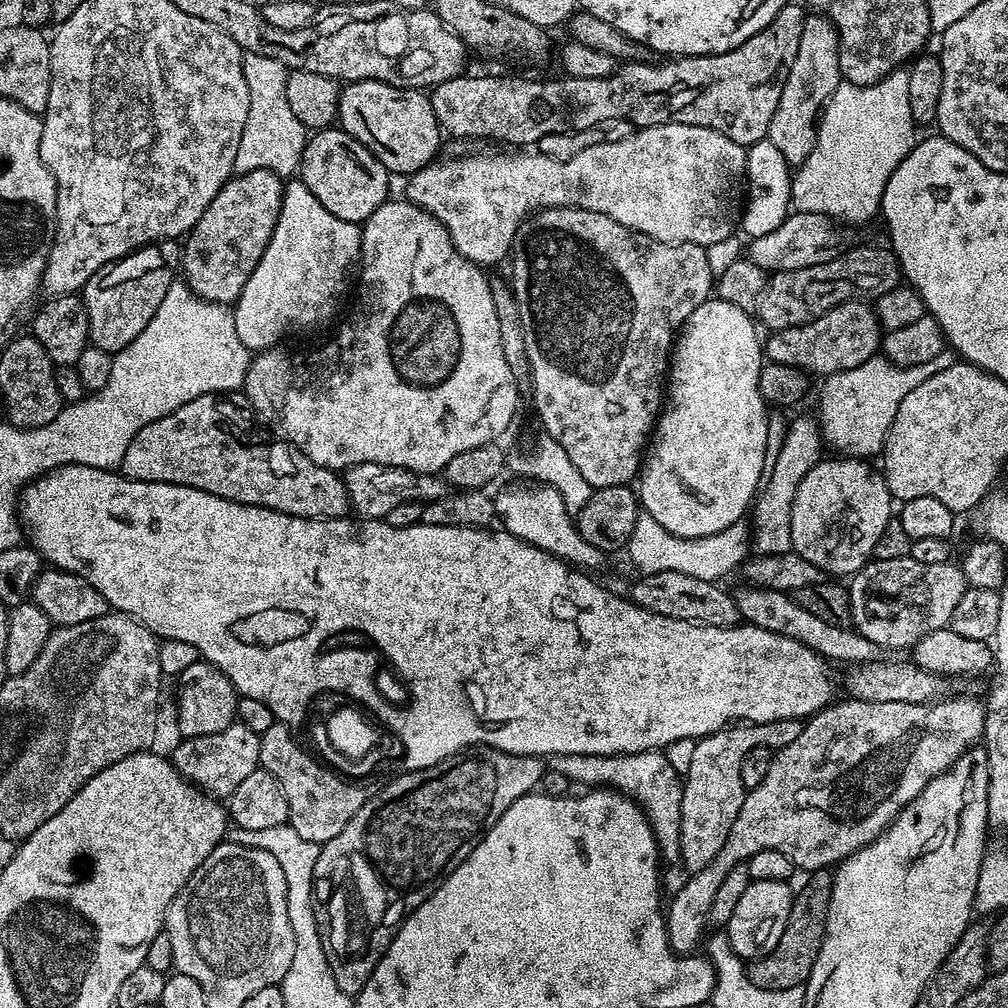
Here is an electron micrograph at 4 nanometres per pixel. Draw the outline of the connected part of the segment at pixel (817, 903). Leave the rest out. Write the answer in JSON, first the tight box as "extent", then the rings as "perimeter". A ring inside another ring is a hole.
{"extent":[747,868,833,990],"perimeter":[[[819,868],[807,877],[808,881],[798,888],[792,897],[792,916],[776,949],[768,956],[751,961],[747,975],[762,990],[790,990],[791,987],[807,985],[814,970],[814,962],[818,962],[818,954],[822,950],[826,935],[826,922],[832,898],[832,877],[833,873],[827,868]]]}

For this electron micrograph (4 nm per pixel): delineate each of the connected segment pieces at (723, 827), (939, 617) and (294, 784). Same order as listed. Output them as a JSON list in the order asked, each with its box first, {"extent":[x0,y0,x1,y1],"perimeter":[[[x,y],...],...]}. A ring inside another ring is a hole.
[{"extent":[678,720,804,874],"perimeter":[[[779,720],[773,724],[740,722],[735,726],[720,728],[717,732],[712,732],[708,736],[701,736],[696,740],[690,770],[683,777],[684,794],[683,804],[681,804],[681,830],[678,843],[680,856],[684,859],[685,866],[689,868],[687,870],[689,873],[695,874],[706,866],[710,866],[710,862],[714,862],[718,850],[722,850],[722,846],[726,846],[726,838],[730,838],[734,818],[738,818],[738,814],[742,810],[746,791],[744,779],[742,779],[742,766],[745,758],[752,753],[752,749],[779,750],[785,748],[790,742],[794,742],[794,738],[798,738],[798,734],[802,734],[803,729],[804,724],[799,720]]]},{"extent":[847,555,966,650],"perimeter":[[[906,555],[889,560],[873,559],[851,577],[847,590],[852,611],[852,624],[857,632],[870,638],[870,642],[874,642],[881,649],[905,648],[908,650],[926,634],[951,625],[954,606],[958,606],[966,585],[962,570],[955,563],[930,566],[927,562],[914,562],[912,556]]]},{"extent":[260,722,370,845],"perimeter":[[[274,722],[270,730],[260,733],[260,763],[263,771],[274,774],[288,799],[288,824],[302,838],[318,845],[342,834],[346,822],[367,802],[370,792],[363,784],[347,784],[321,764],[317,764],[303,747],[296,745],[289,725]],[[272,760],[272,764],[265,764]]]}]

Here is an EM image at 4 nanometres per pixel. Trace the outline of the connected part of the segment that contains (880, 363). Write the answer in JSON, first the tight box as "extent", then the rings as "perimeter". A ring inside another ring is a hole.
{"extent":[818,350,958,458],"perimeter":[[[952,350],[942,351],[930,362],[922,362],[913,368],[900,368],[890,363],[883,354],[877,354],[862,362],[862,366],[854,366],[854,370],[842,370],[823,377],[818,420],[822,425],[825,445],[829,449],[837,448],[840,451],[837,453],[848,458],[879,457],[898,414],[898,406],[902,406],[902,398],[906,398],[914,386],[922,386],[926,378],[938,374],[938,370],[946,370],[956,363],[958,356]]]}

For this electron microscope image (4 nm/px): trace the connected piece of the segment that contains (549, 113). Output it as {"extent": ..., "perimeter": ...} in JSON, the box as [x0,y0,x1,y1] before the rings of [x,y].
{"extent":[430,2,806,146],"perimeter":[[[790,2],[788,3],[782,11],[780,11],[777,16],[768,23],[765,28],[762,30],[758,30],[758,34],[754,34],[747,40],[746,42],[742,42],[742,46],[738,46],[734,50],[730,50],[729,52],[723,52],[722,54],[714,54],[713,56],[682,56],[679,58],[668,58],[665,59],[663,62],[664,64],[656,64],[657,62],[649,62],[646,64],[633,64],[631,62],[624,62],[619,65],[619,67],[616,68],[616,70],[610,74],[608,77],[604,78],[578,78],[578,77],[572,77],[569,75],[565,75],[563,77],[564,80],[527,80],[524,76],[468,76],[469,74],[461,74],[458,76],[455,76],[453,80],[447,80],[446,82],[442,82],[441,84],[435,85],[431,89],[430,92],[430,99],[432,101],[432,109],[434,110],[434,114],[436,115],[437,122],[442,126],[443,131],[445,133],[448,132],[452,136],[469,136],[472,140],[509,140],[509,145],[512,146],[536,146],[539,145],[540,140],[542,138],[546,138],[550,134],[562,134],[563,132],[585,132],[586,130],[590,130],[591,128],[598,128],[604,125],[607,125],[609,122],[616,122],[612,120],[629,120],[630,123],[636,124],[632,125],[635,126],[637,129],[642,128],[649,128],[650,126],[654,126],[655,124],[689,124],[690,126],[706,126],[710,130],[718,130],[718,134],[726,134],[726,138],[730,138],[730,142],[738,142],[742,145],[749,145],[749,144],[756,144],[758,141],[765,139],[768,134],[768,127],[770,126],[770,118],[774,118],[774,110],[778,110],[778,102],[782,98],[782,86],[784,85],[784,79],[788,77],[788,67],[794,62],[794,54],[798,54],[798,42],[800,39],[802,39],[802,26],[804,25],[804,18],[806,15],[805,9],[801,7],[799,8],[798,5],[796,5],[796,2]]]}

